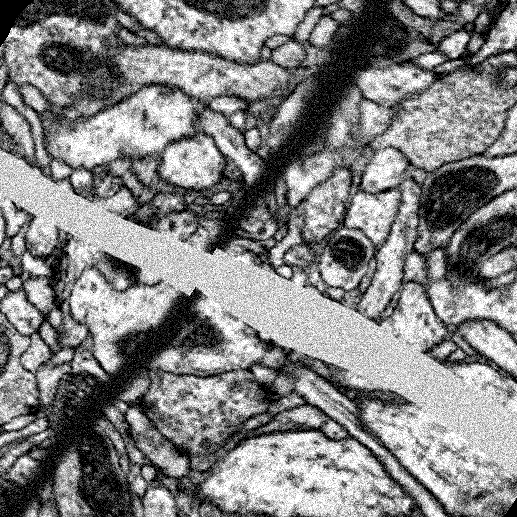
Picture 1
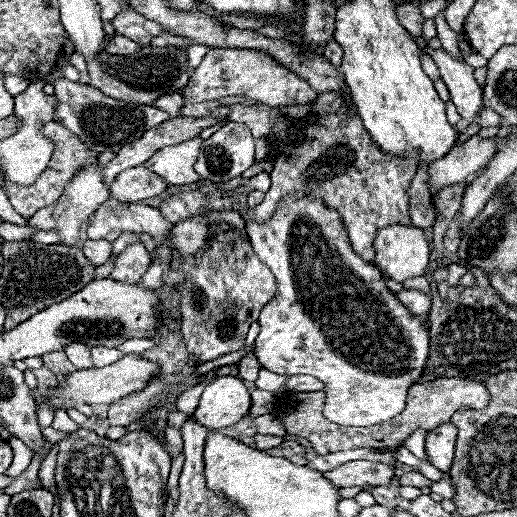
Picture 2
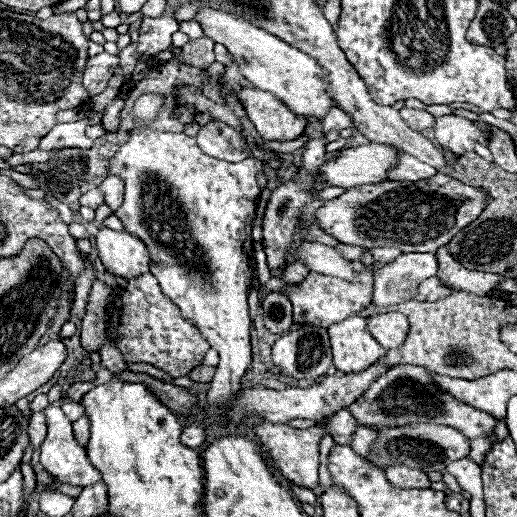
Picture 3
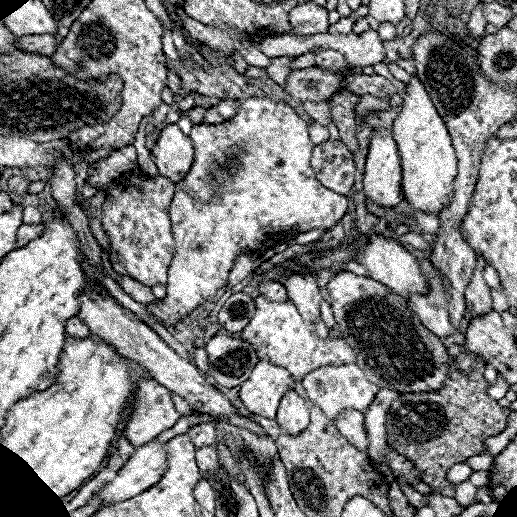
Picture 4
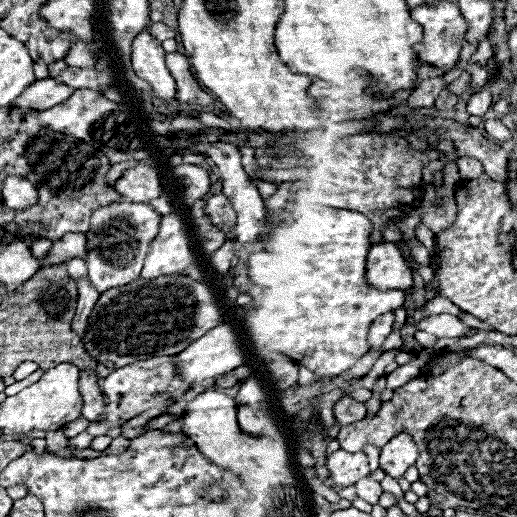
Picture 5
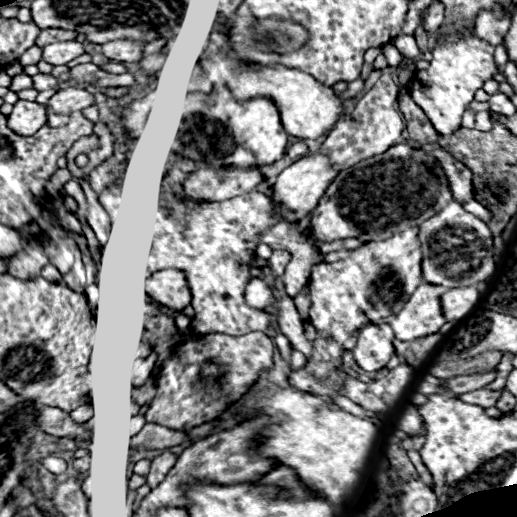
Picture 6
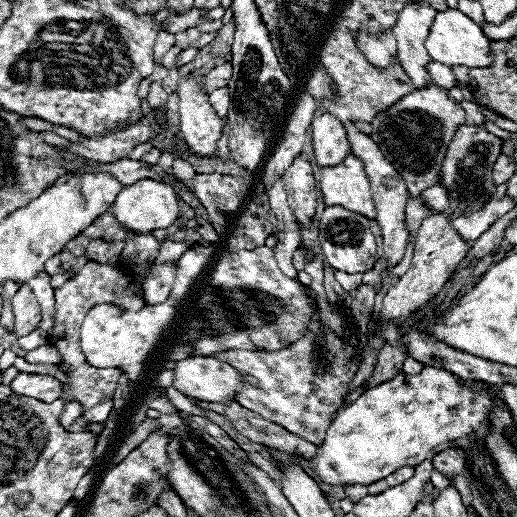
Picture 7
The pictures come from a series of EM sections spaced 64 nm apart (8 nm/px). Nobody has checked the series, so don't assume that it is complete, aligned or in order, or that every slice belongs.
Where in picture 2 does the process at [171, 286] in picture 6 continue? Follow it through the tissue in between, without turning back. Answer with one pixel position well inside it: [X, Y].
[403, 253]

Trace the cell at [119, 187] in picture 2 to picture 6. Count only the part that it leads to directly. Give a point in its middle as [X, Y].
[457, 303]

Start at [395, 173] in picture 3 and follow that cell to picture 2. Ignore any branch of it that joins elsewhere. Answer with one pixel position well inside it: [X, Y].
[101, 356]

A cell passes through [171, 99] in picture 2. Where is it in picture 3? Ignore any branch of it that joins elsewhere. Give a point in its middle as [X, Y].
[362, 441]

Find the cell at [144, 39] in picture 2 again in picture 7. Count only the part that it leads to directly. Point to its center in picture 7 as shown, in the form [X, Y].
[516, 186]

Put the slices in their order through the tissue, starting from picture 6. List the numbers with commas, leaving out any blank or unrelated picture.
6, 5, 4, 3, 1, 7, 2

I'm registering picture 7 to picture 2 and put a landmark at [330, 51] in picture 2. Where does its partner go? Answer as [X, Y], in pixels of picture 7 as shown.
[414, 361]

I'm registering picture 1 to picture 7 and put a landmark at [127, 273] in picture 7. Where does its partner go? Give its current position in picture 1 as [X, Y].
[151, 215]

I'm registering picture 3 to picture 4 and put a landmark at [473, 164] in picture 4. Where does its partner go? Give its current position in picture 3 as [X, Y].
[336, 54]

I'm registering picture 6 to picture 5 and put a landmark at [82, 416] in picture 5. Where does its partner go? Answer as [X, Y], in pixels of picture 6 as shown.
[405, 86]

